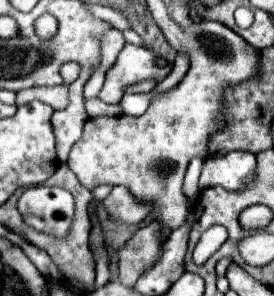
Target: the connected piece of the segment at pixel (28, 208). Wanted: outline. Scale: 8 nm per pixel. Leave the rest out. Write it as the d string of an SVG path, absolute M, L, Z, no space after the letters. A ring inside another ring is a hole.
M29 186L17 200L17 210L35 230L63 236L73 220L73 196L63 188Z

